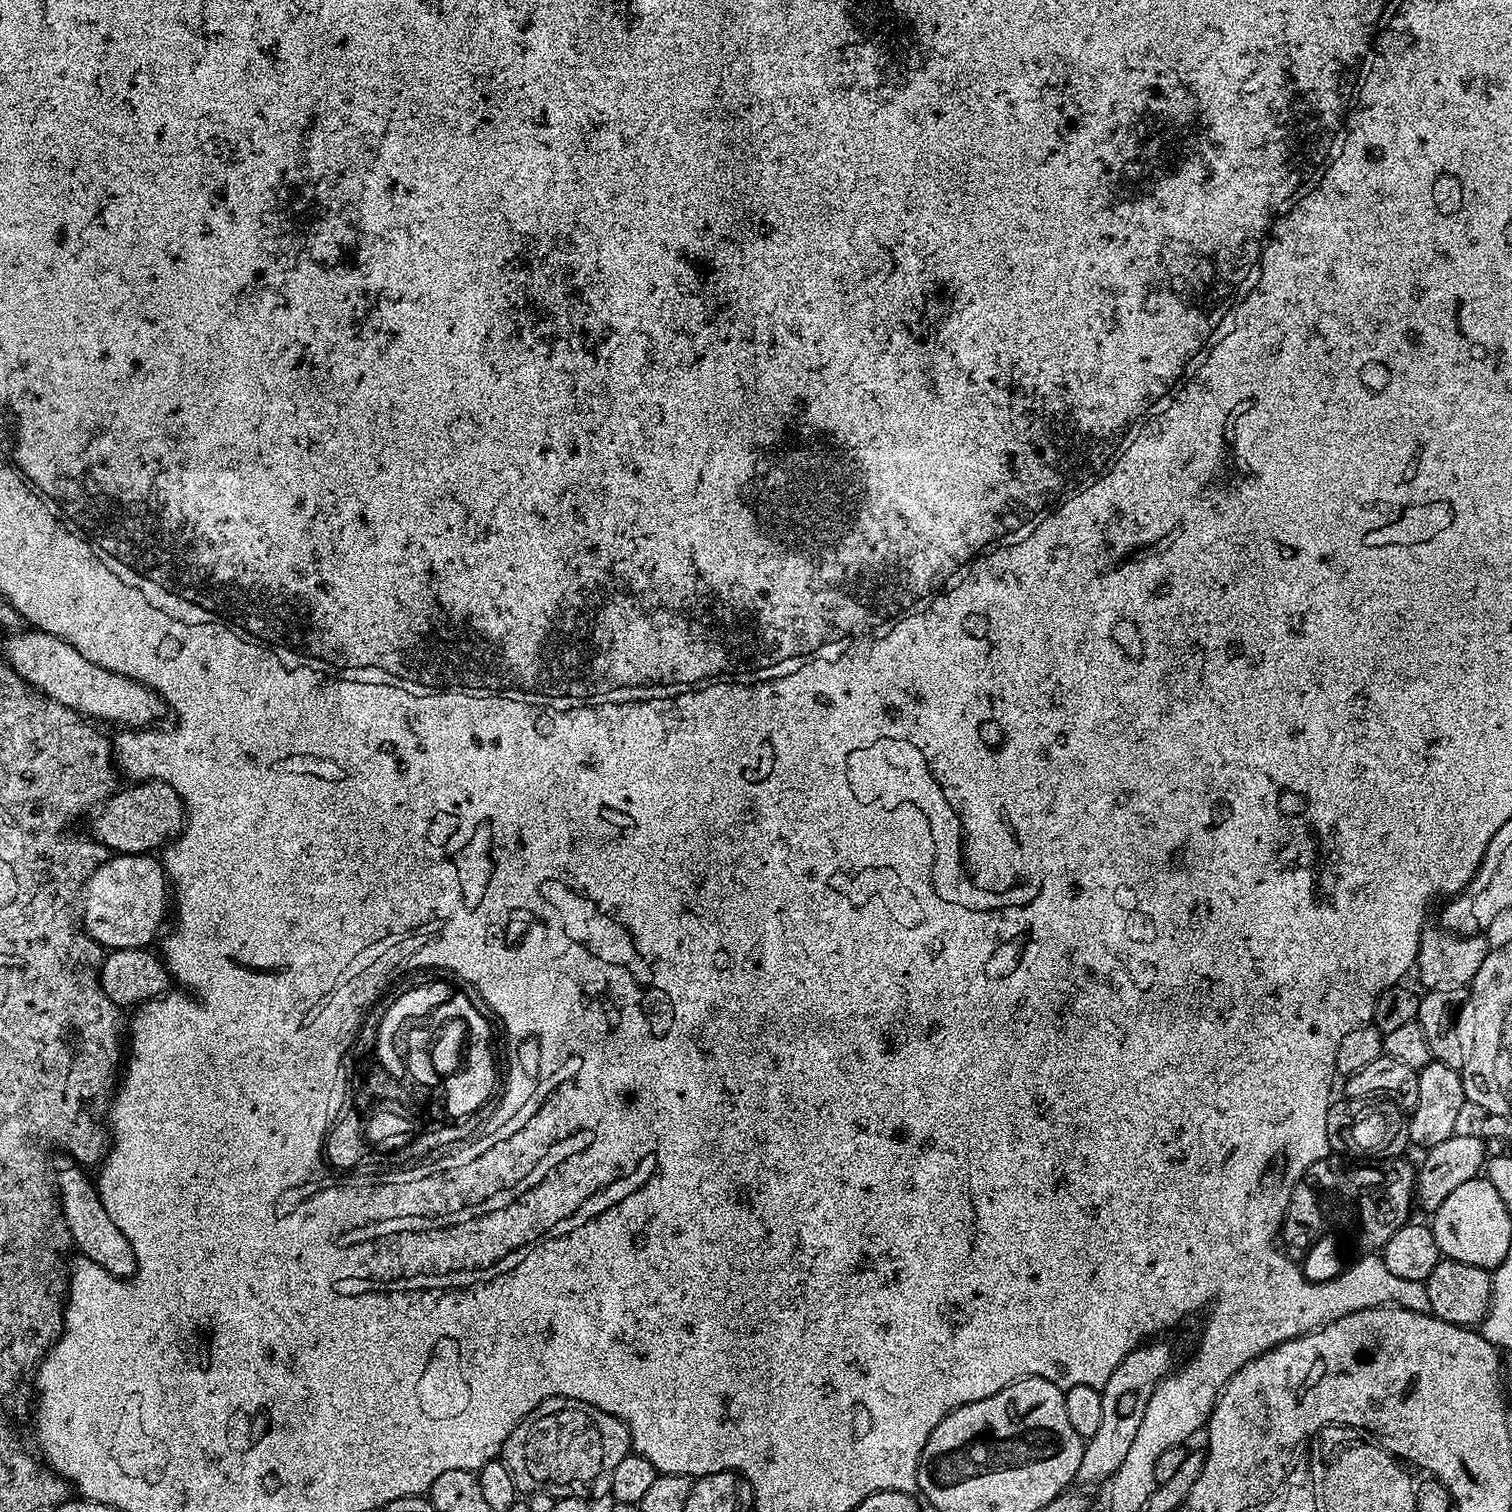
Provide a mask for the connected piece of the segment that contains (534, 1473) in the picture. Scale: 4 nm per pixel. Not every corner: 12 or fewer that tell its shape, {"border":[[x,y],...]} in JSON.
{"border":[[581,1400],[506,1438],[521,1493],[607,1497],[634,1437]]}

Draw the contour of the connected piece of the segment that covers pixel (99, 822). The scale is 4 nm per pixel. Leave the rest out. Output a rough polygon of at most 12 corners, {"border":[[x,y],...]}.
{"border":[[155,778],[113,792],[90,835],[112,854],[143,856],[175,840],[184,804]]}

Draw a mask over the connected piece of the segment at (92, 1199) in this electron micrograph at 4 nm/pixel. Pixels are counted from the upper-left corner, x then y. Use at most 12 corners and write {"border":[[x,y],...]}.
{"border":[[87,1171],[55,1177],[79,1255],[115,1276],[136,1273],[114,1226]]}

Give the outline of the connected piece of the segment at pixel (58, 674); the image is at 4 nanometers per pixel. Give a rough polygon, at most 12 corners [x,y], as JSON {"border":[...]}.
{"border":[[5,635],[25,682],[93,721],[147,729],[154,689],[90,662],[60,636]]}

